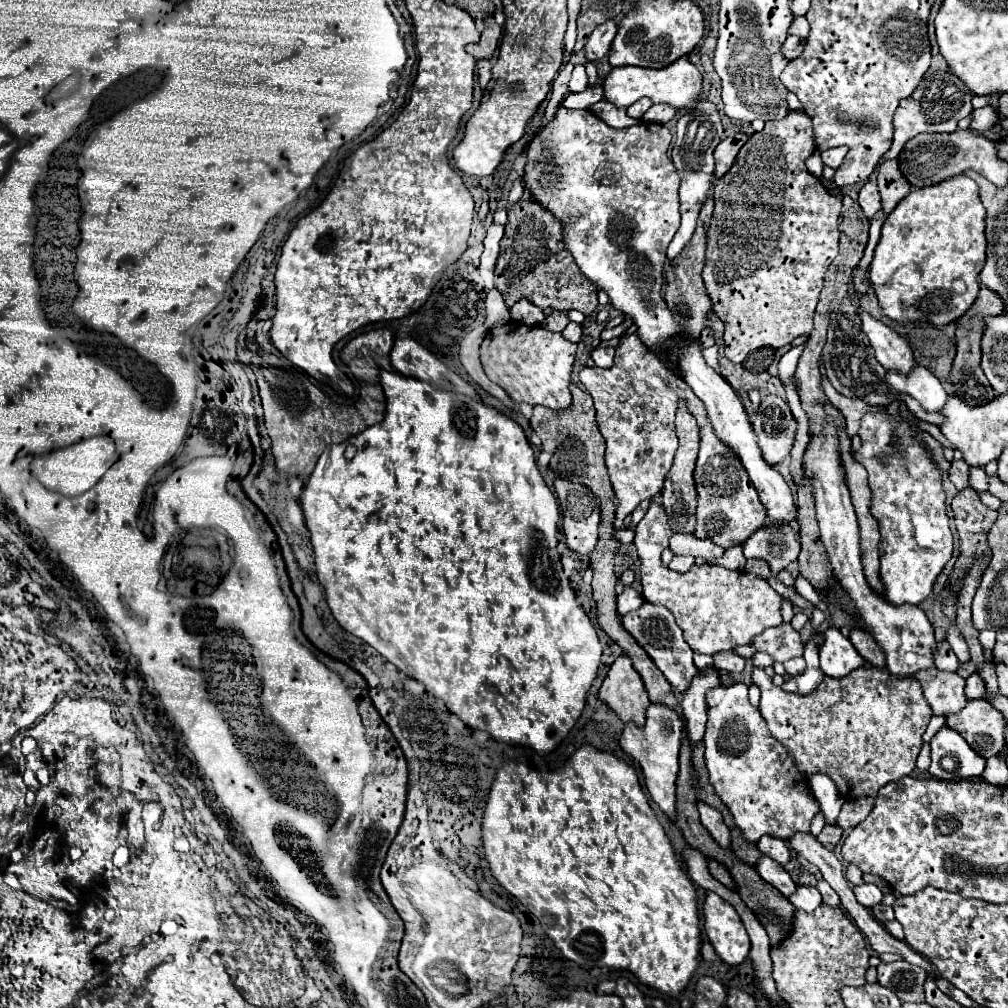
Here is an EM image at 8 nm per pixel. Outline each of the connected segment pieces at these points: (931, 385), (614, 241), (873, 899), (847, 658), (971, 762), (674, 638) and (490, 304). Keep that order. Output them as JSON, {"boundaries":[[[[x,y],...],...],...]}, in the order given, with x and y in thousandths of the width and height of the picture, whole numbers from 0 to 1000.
{"boundaries":[[[[909,361],[909,365],[905,365],[901,373],[897,373],[895,369],[879,369],[879,379],[887,387],[909,395],[921,409],[935,407],[940,397],[940,391],[931,373],[927,373],[923,365],[913,361]]],[[[554,107],[552,117],[546,125],[538,127],[538,133],[532,135],[524,149],[522,149],[522,188],[528,192],[530,198],[534,198],[540,206],[544,206],[560,224],[560,242],[567,250],[573,266],[585,276],[593,288],[603,290],[605,300],[611,308],[625,313],[633,323],[633,335],[639,339],[639,343],[651,351],[657,359],[661,359],[665,365],[673,367],[677,377],[690,389],[690,393],[700,401],[702,413],[706,417],[706,423],[712,431],[712,435],[722,440],[736,456],[740,468],[744,470],[746,480],[752,486],[754,498],[760,504],[760,510],[770,520],[790,518],[792,506],[786,494],[786,486],[780,480],[780,476],[758,458],[756,448],[752,444],[750,431],[746,427],[746,421],[742,419],[742,411],[728,389],[728,385],[712,373],[696,355],[696,347],[692,339],[683,339],[677,335],[679,325],[673,321],[657,292],[657,264],[661,258],[661,246],[665,238],[669,236],[673,224],[675,224],[675,204],[673,204],[673,171],[663,155],[667,133],[657,123],[647,121],[635,121],[635,125],[625,125],[621,129],[609,129],[601,125],[595,117],[585,113],[583,109],[562,109]]],[[[855,877],[855,879],[847,879],[845,883],[847,883],[849,893],[859,901],[865,901],[875,895],[875,885],[869,877]]],[[[829,623],[817,627],[817,639],[813,643],[813,663],[823,673],[835,673],[845,665],[857,661],[855,651],[849,647],[845,637]]],[[[935,720],[925,732],[925,758],[921,766],[931,774],[958,774],[976,766],[978,754],[952,732],[950,726]]],[[[641,597],[633,605],[623,607],[617,613],[617,619],[629,631],[629,635],[643,647],[643,651],[647,653],[647,657],[653,661],[653,665],[663,675],[667,687],[671,687],[671,690],[675,690],[677,687],[681,687],[683,685],[683,679],[687,677],[687,671],[690,671],[692,663],[688,661],[688,655],[687,655],[687,649],[688,647],[679,637],[677,625],[671,621],[669,611],[663,607],[663,603]]],[[[488,286],[482,294],[482,321],[480,323],[488,327],[500,319],[502,321],[506,319],[506,310],[498,298],[498,292],[492,286]]]]}

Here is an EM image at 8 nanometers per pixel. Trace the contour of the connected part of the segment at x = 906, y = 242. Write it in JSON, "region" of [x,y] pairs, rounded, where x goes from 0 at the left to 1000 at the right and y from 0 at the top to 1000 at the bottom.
{"region":[[[956,173],[938,177],[927,185],[909,187],[897,198],[893,198],[875,224],[875,234],[861,268],[867,292],[881,315],[891,319],[919,317],[927,323],[937,323],[956,313],[972,290],[970,272],[978,258],[976,212],[978,210],[970,194],[970,183]]]}

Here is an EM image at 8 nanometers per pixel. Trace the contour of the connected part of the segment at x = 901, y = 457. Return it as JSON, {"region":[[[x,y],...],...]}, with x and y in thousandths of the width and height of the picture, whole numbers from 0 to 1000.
{"region":[[[873,405],[871,409],[857,411],[851,433],[855,437],[855,442],[845,452],[861,468],[861,480],[865,486],[863,510],[871,516],[873,522],[873,573],[879,581],[879,595],[889,601],[911,599],[925,587],[929,571],[944,552],[944,528],[937,500],[938,490],[935,484],[935,470],[927,462],[919,442],[915,440],[915,437],[911,437],[905,421],[895,409],[891,413],[883,413],[879,405]]]}

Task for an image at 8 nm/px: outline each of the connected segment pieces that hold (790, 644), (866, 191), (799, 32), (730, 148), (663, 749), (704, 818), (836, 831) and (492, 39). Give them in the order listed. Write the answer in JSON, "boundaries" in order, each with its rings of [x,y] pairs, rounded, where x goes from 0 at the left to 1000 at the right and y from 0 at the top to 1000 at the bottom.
{"boundaries":[[[[774,619],[770,623],[758,625],[754,631],[748,633],[746,641],[754,647],[764,649],[770,657],[780,657],[784,653],[796,651],[798,647],[794,629],[784,619]]],[[[859,181],[851,192],[851,202],[855,204],[859,216],[867,216],[867,212],[873,208],[873,190],[869,181]]],[[[798,16],[790,18],[790,20],[786,22],[782,34],[788,34],[788,36],[794,36],[794,38],[800,38],[800,36],[804,34],[804,24],[802,24],[802,20],[800,20]]],[[[728,133],[728,135],[722,135],[720,139],[716,139],[710,149],[708,149],[708,159],[710,159],[710,167],[708,167],[708,175],[710,177],[716,177],[724,165],[728,163],[728,157],[732,153],[732,149],[738,145],[738,141],[742,139],[740,133]]],[[[645,698],[641,702],[641,718],[637,722],[627,720],[625,716],[619,718],[619,724],[615,728],[615,742],[633,754],[641,782],[647,790],[647,794],[655,800],[655,804],[661,810],[667,810],[671,806],[671,770],[673,770],[673,746],[677,738],[677,724],[679,716],[675,714],[675,708],[659,698]]],[[[692,794],[692,806],[694,806],[694,815],[696,819],[704,825],[704,829],[716,839],[722,841],[724,839],[724,823],[716,813],[716,808],[708,802],[704,802],[702,798],[698,798],[696,794]]],[[[829,817],[818,818],[811,832],[822,843],[826,843],[835,829],[835,822]]],[[[484,16],[480,20],[480,30],[476,34],[476,40],[474,44],[464,44],[464,52],[472,58],[472,60],[480,60],[480,58],[488,58],[490,56],[490,50],[494,48],[494,40],[498,36],[498,28],[490,22],[488,16]]]]}

